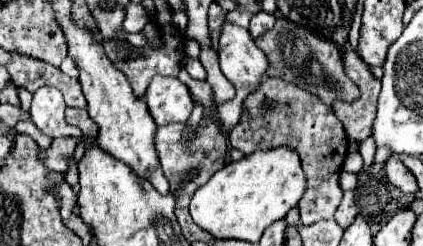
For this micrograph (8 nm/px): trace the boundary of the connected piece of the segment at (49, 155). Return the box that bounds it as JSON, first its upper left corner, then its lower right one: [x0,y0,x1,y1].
[40,138,80,174]

